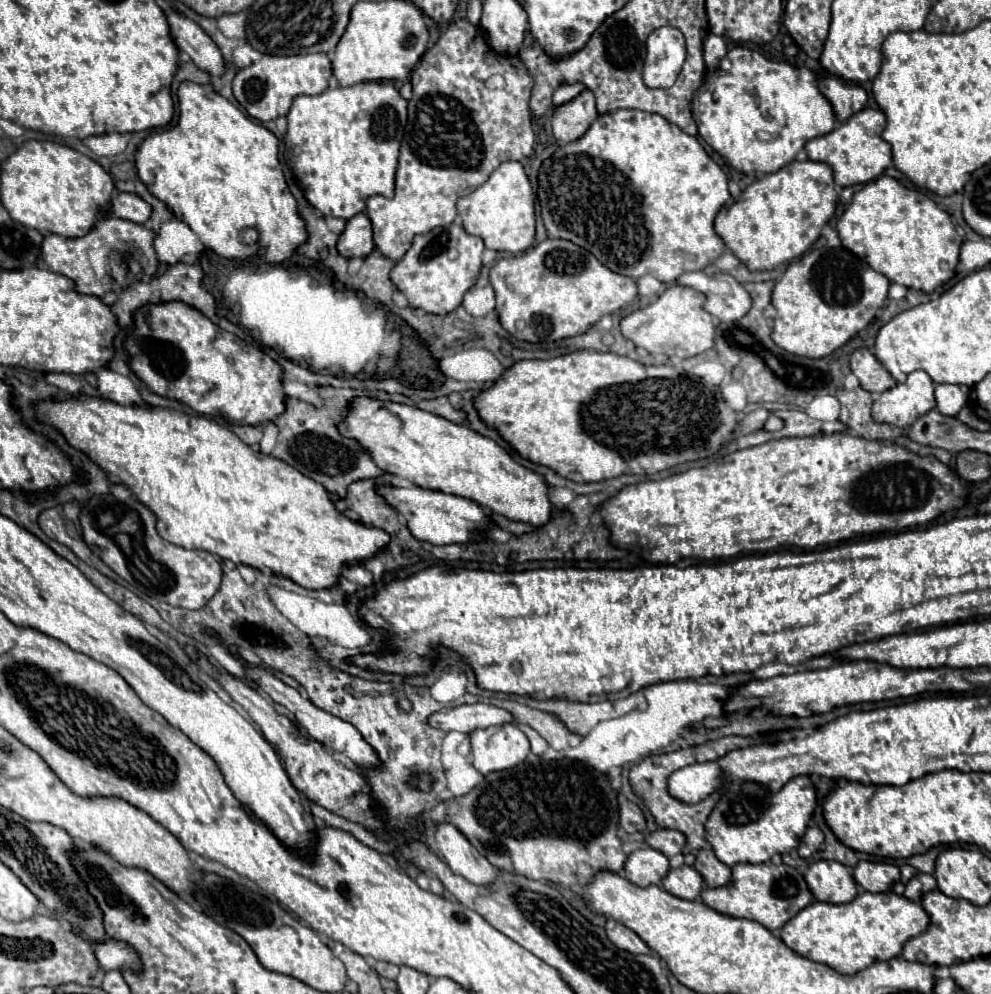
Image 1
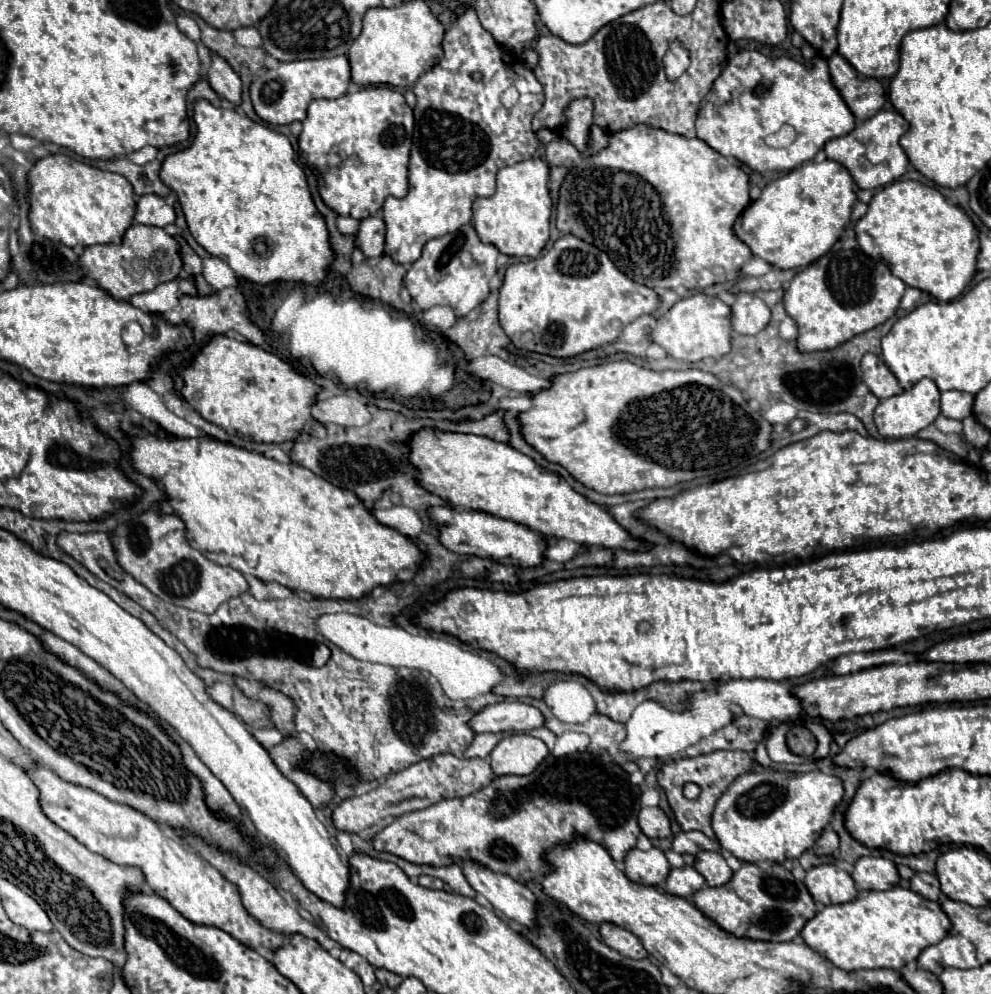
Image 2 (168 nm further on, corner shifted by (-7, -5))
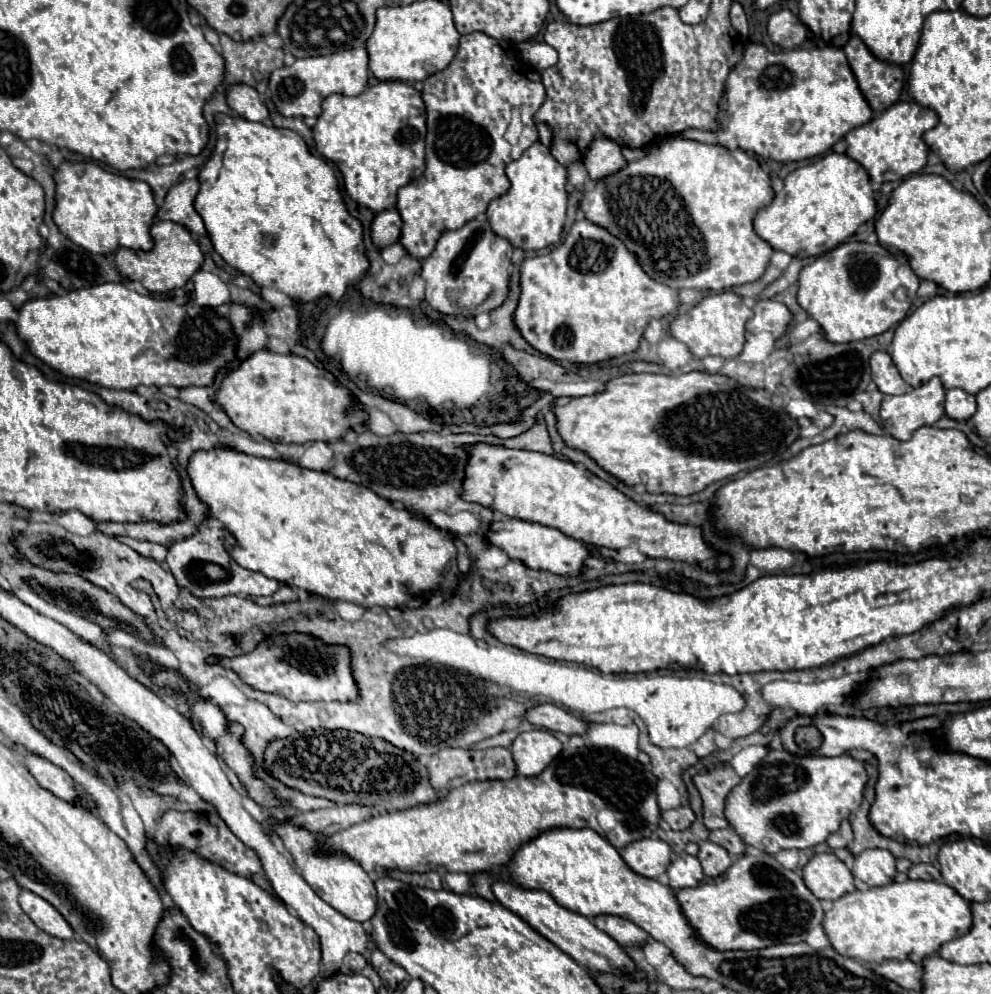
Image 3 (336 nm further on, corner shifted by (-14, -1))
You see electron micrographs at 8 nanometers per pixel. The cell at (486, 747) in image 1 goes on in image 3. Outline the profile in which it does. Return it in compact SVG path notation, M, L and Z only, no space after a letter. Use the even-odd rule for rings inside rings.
M548 730L518 734L510 746L520 776L538 776L562 750L562 742Z

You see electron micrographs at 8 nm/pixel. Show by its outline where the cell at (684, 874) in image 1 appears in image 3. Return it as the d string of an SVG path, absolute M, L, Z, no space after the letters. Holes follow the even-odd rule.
M682 854L668 866L668 878L670 878L670 888L688 888L688 886L698 886L704 880L702 866L696 856Z

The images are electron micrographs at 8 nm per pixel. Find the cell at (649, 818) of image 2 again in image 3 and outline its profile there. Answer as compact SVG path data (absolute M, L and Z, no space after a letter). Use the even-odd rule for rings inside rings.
M678 806L674 810L662 812L662 820L668 822L668 826L672 830L686 830L692 826L692 822L696 820L696 814L692 812L690 806Z

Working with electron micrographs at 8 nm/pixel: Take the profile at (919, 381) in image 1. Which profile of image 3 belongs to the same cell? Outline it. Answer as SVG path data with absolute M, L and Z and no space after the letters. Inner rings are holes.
M932 378L908 394L882 400L882 426L896 440L908 440L918 428L932 426L944 416L944 386Z

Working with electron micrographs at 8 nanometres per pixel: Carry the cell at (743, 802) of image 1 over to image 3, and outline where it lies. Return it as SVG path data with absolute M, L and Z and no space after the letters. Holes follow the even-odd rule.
M770 750L764 760L728 794L726 818L730 826L740 834L740 838L762 852L776 854L782 848L812 848L826 842L828 834L840 828L840 822L862 804L862 790L868 782L866 764L852 758L850 754L840 754L836 758L828 756L794 756L788 750Z

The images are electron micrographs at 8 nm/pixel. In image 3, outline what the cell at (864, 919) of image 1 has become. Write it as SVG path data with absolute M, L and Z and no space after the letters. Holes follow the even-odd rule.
M906 880L866 892L854 890L840 896L824 918L824 930L834 950L864 962L912 960L918 964L922 958L938 954L942 944L964 936L970 928L970 902L954 888L936 880Z

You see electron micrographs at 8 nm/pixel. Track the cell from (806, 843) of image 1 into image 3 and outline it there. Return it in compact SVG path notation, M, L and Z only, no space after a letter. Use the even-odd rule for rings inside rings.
M844 820L842 826L840 826L840 830L834 832L832 836L828 836L826 842L828 842L830 848L846 848L846 846L850 846L852 844L852 828L850 828L850 822Z

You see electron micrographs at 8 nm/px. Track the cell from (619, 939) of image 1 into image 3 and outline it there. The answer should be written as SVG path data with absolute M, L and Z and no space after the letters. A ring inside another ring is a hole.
M600 914L594 918L594 924L610 934L618 944L644 944L648 940L648 934L640 926L620 916Z

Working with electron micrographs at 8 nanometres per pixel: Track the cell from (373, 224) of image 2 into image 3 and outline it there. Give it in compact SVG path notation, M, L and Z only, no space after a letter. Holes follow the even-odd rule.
M396 208L378 212L372 222L372 242L378 248L384 248L400 238L402 232L402 218Z

